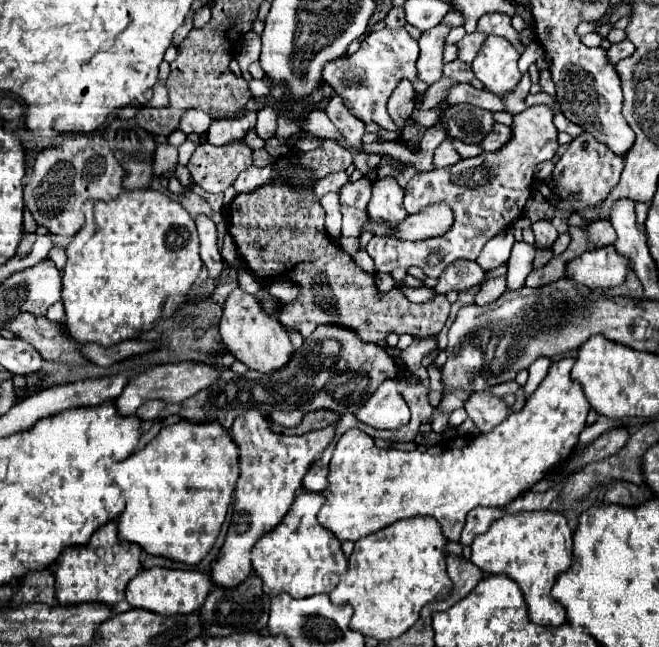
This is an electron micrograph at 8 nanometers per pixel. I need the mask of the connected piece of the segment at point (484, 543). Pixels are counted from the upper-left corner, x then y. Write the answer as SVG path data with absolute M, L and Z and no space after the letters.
M520 512L494 520L488 532L472 540L470 560L484 574L504 574L520 586L530 622L546 628L558 628L566 622L564 608L550 594L556 578L572 564L572 530L560 512Z

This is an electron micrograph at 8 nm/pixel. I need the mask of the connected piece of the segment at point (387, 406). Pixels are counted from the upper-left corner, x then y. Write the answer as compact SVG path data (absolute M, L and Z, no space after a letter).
M388 380L380 384L378 392L356 412L356 418L372 428L400 428L410 420L410 408L396 392L396 384L402 380Z

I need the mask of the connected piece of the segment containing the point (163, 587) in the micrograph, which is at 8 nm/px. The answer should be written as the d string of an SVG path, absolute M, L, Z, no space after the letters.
M150 568L140 570L134 580L130 580L126 588L126 600L132 608L150 610L156 614L176 616L176 614L190 614L202 606L208 592L212 590L212 580L204 572L196 570L168 570L168 568Z

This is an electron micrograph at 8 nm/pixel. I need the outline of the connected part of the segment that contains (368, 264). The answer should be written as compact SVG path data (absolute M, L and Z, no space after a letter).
M358 250L358 254L354 256L354 262L364 270L364 272L370 272L370 274L374 274L376 272L376 268L374 268L374 260L368 256L368 252L366 250Z

